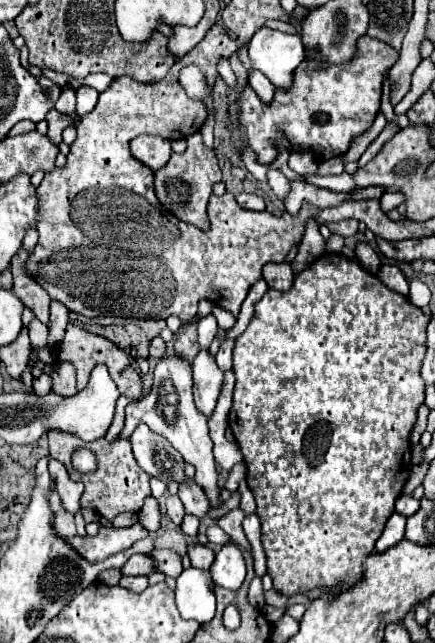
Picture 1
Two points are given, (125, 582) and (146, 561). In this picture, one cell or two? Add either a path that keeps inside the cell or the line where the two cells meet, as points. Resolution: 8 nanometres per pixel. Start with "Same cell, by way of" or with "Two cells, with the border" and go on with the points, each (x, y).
Two cells, with the border (123, 574), (131, 576), (148, 576)

